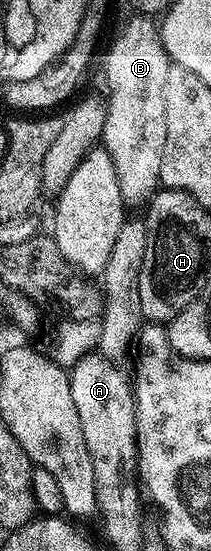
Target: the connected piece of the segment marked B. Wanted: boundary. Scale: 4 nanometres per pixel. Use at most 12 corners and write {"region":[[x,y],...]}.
{"region":[[134,16],[106,54],[102,138],[123,203],[160,186],[164,84],[155,19]]}

